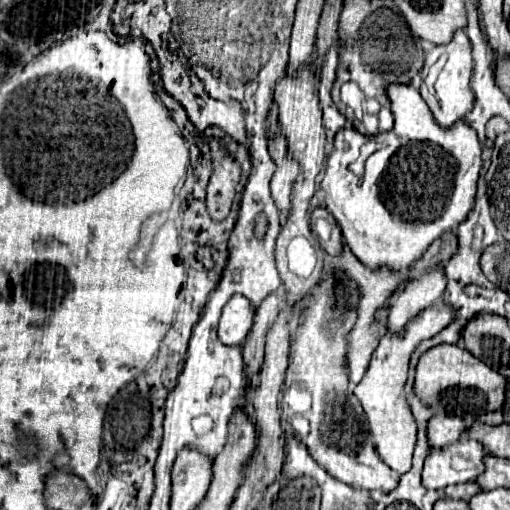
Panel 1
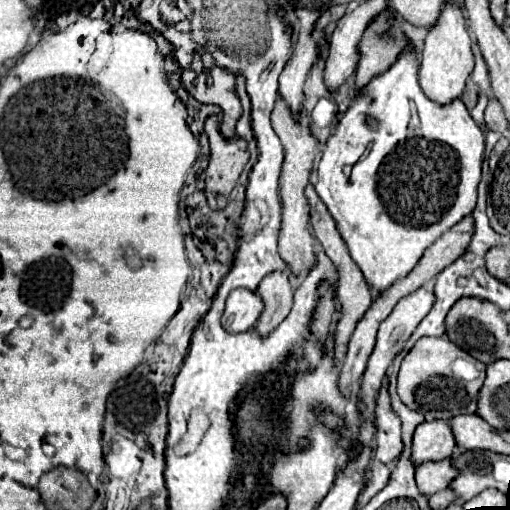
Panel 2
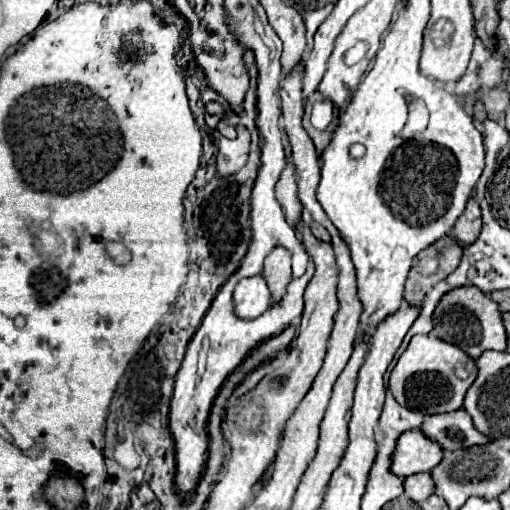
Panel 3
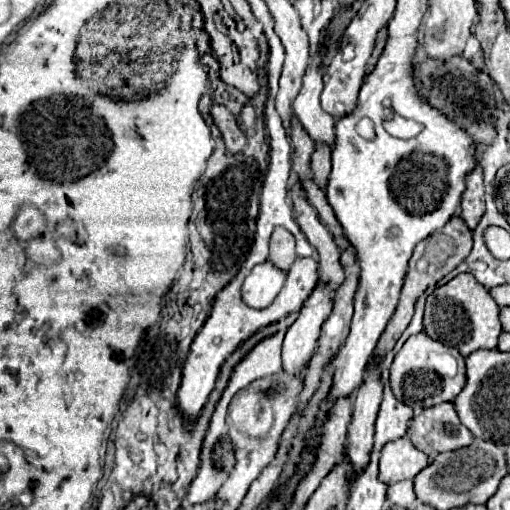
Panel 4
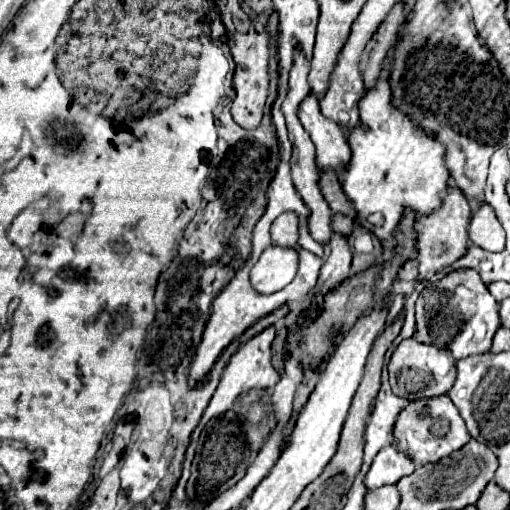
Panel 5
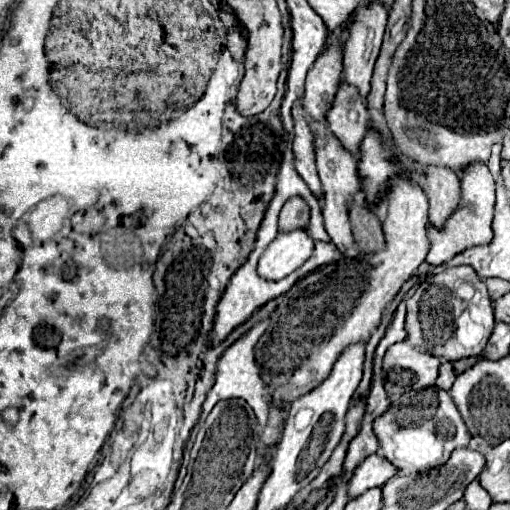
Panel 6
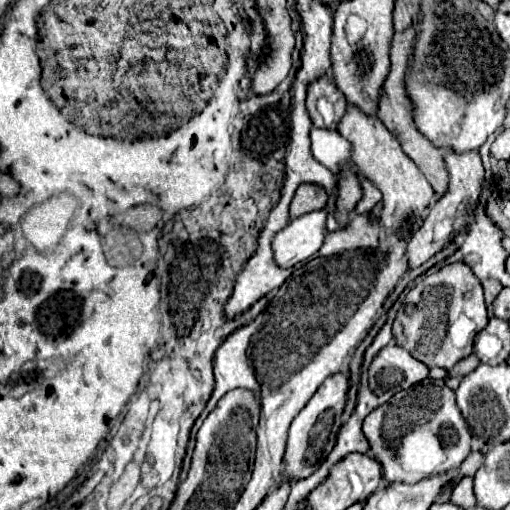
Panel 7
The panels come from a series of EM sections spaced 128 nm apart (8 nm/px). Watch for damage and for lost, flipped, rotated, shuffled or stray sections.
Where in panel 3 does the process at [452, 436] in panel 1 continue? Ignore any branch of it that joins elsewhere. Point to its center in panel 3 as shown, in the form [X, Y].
[413, 454]

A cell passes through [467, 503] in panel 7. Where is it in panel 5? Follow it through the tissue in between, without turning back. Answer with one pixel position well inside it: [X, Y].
[494, 502]

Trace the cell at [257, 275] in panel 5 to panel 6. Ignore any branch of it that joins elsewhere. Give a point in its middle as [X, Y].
[289, 251]

